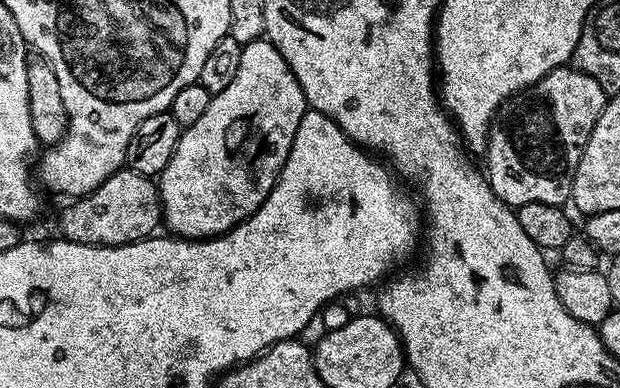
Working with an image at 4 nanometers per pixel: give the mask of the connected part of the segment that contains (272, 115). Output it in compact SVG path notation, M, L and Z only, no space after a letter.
M261 39L244 46L238 75L234 75L233 81L226 86L226 91L213 93L210 107L206 107L206 111L198 119L198 123L187 126L181 132L170 163L166 163L166 167L158 174L162 221L165 226L168 224L167 232L178 237L186 237L189 241L202 241L206 237L220 237L224 233L229 233L236 225L241 225L246 218L252 217L258 211L258 207L262 207L262 203L270 195L270 191L280 178L280 172L286 163L288 152L294 143L294 135L298 135L298 123L302 123L302 115L308 112L309 108L309 103L304 97L304 92L294 71L290 69L284 56L272 46L271 41Z

